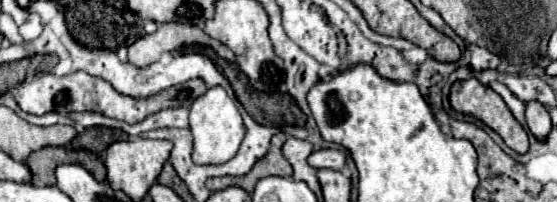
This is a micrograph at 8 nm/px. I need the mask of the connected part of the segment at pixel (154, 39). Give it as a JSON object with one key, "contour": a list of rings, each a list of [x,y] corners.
{"contour":[[[180,22],[160,24],[156,32],[148,34],[148,36],[142,36],[132,46],[128,46],[128,62],[138,66],[138,68],[146,68],[146,66],[158,62],[162,52],[176,50],[176,48],[180,48],[184,44],[210,46],[210,48],[214,48],[214,52],[220,58],[224,58],[228,62],[234,62],[234,52],[228,46],[222,46],[222,42],[210,38],[198,26],[180,24]]]}

